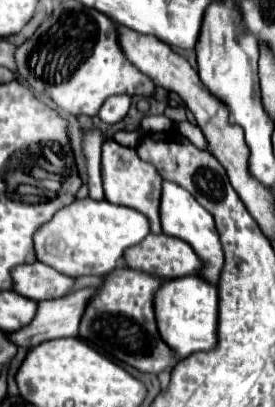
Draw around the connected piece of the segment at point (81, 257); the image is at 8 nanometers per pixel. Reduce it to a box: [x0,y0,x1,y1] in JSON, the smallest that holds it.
[33,198,149,278]

